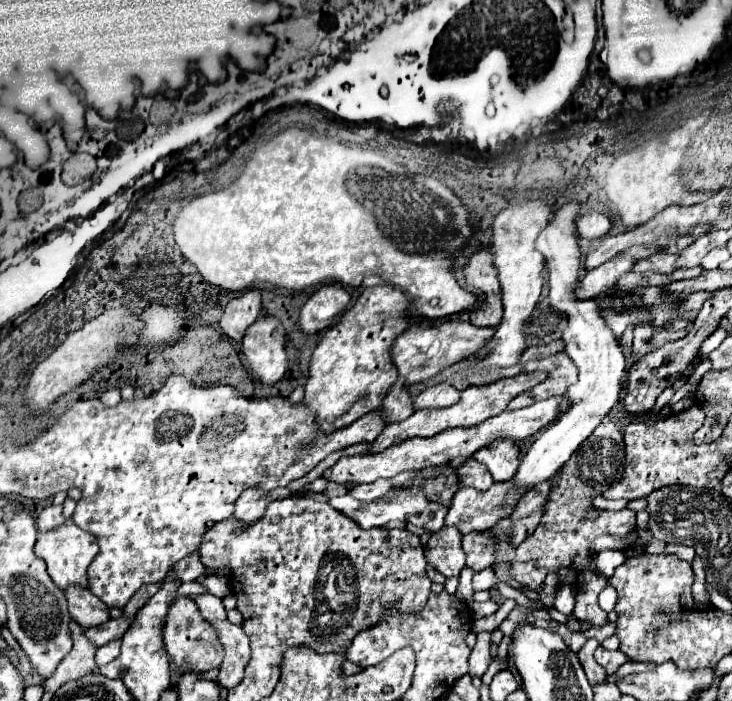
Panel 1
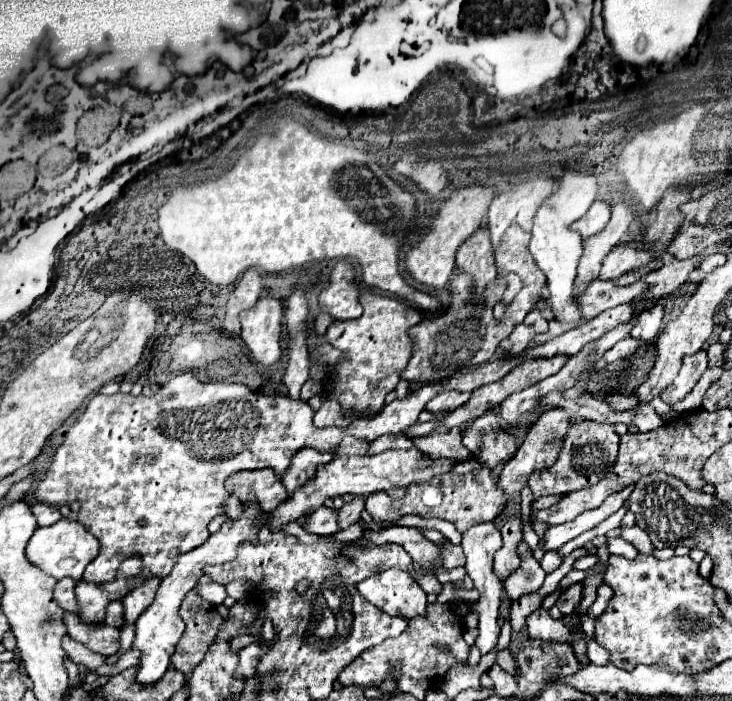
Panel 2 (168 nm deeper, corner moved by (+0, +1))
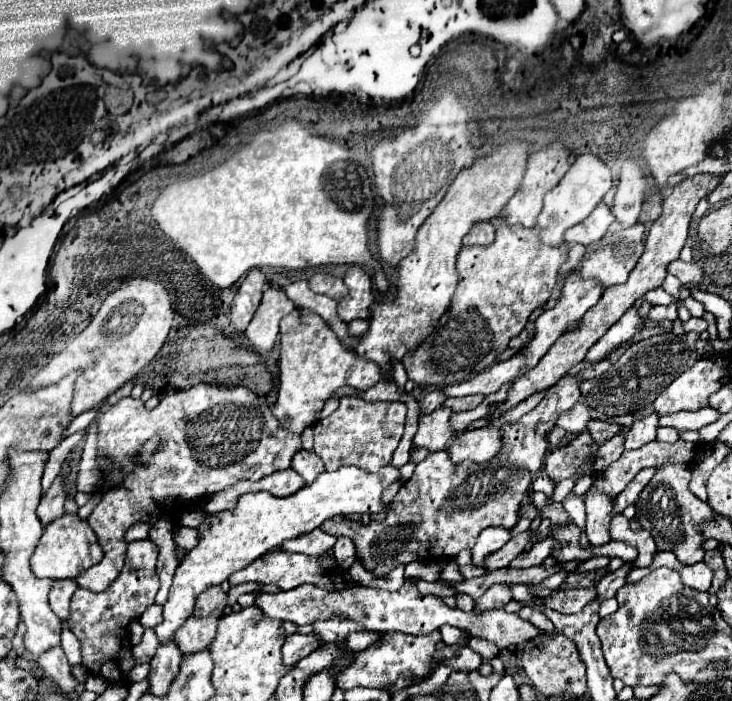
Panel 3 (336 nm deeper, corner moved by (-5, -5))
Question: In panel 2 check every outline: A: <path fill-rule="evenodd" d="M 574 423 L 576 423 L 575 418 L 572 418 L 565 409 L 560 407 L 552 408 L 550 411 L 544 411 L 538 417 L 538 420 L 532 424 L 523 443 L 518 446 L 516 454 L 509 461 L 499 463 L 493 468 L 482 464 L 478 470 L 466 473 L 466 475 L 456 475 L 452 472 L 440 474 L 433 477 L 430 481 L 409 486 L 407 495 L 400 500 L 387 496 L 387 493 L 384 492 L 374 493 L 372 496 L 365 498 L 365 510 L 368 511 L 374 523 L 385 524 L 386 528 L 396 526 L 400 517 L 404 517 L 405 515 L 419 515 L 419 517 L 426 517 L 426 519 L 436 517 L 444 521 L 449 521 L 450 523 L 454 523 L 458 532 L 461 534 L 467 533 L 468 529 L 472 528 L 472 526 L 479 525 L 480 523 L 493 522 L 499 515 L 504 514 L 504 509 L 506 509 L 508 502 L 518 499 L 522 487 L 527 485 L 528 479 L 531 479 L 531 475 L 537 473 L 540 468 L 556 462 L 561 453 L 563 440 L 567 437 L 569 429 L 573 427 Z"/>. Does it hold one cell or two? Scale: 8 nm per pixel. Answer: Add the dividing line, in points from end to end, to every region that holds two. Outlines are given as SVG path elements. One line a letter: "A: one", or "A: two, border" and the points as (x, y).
A: two, border (505, 462), (499, 474), (498, 485), (509, 500)

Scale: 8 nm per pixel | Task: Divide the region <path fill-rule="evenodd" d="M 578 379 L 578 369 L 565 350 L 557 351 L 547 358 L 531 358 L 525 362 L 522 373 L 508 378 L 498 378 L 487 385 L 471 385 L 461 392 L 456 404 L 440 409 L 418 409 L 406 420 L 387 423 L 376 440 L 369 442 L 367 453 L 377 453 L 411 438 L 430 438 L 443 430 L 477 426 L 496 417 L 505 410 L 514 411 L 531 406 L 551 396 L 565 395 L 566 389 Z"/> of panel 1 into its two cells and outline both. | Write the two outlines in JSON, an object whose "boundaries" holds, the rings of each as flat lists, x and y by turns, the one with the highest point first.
{"boundaries":[[[565,350,557,351,547,358,531,358,525,362,522,373,544,371,547,378,541,384,526,392,521,392,510,400,507,410,514,411,531,406,535,402,546,400,551,396,565,395,566,389,578,379,578,369]],[[536,370,535,372,521,373,508,378,498,378,493,383,487,383,487,385,471,385,461,392,460,399,452,406,440,409,418,409,404,421,387,423,382,433,376,437,376,440,369,442,367,453,384,451,386,448,411,438,430,438,447,429,477,426,484,420,496,417,496,415,507,410,507,404,510,403,510,400,516,398,521,392,526,392,541,384,546,378,547,375,544,371]]]}

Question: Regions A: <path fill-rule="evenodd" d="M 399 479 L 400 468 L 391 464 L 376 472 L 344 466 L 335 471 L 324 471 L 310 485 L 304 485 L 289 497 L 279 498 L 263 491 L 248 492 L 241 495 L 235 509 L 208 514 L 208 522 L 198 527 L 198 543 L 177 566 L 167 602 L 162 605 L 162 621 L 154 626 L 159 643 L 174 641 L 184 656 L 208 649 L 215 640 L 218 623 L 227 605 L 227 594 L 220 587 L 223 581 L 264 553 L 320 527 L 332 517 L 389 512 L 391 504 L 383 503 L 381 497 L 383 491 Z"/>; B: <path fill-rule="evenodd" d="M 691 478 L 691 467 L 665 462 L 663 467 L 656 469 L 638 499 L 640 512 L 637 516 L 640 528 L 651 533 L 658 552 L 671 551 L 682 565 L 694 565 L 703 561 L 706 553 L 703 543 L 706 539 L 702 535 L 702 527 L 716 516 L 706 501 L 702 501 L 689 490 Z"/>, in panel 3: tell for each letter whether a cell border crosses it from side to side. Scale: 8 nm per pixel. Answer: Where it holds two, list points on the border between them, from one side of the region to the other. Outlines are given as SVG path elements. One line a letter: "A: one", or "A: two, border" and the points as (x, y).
A: two, border (219, 586), (210, 586), (196, 599), (191, 614), (174, 633), (174, 640)
B: one

